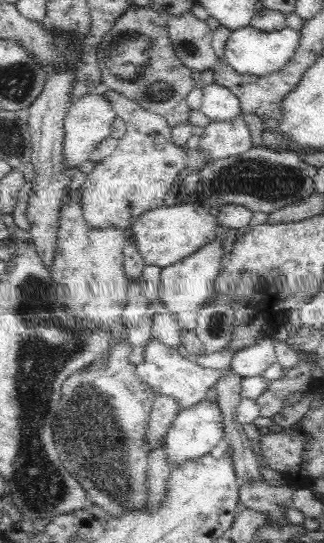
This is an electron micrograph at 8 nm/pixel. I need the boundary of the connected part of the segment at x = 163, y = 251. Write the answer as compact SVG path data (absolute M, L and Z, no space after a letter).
M198 203L163 206L144 213L129 229L134 237L134 246L144 258L145 265L159 265L162 268L194 254L202 245L217 238L217 217L215 213Z

